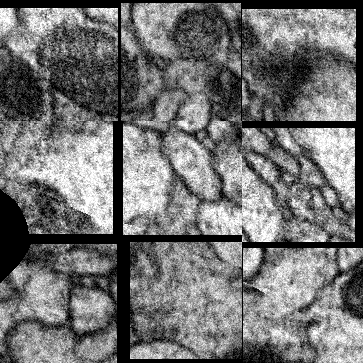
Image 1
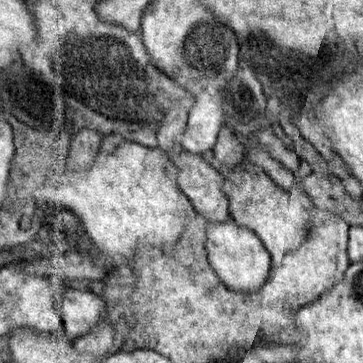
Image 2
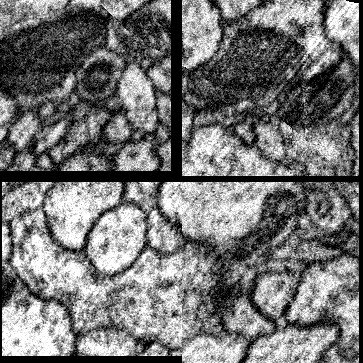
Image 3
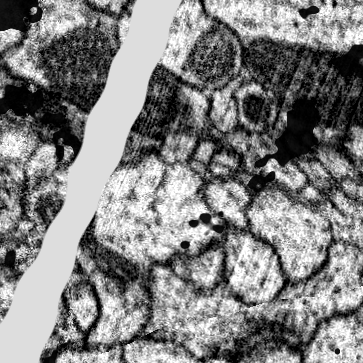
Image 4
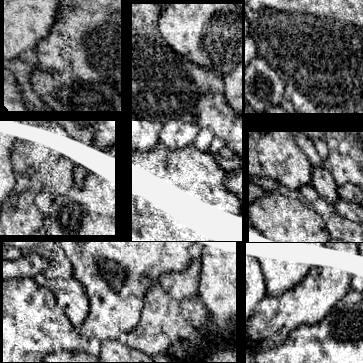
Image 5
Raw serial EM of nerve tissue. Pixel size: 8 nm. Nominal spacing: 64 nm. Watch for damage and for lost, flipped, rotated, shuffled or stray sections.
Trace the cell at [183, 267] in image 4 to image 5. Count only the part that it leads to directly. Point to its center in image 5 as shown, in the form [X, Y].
[182, 286]

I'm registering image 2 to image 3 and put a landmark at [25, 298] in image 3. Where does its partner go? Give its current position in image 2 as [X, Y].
[333, 304]

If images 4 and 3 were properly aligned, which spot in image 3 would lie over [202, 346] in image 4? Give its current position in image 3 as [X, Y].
[180, 328]

